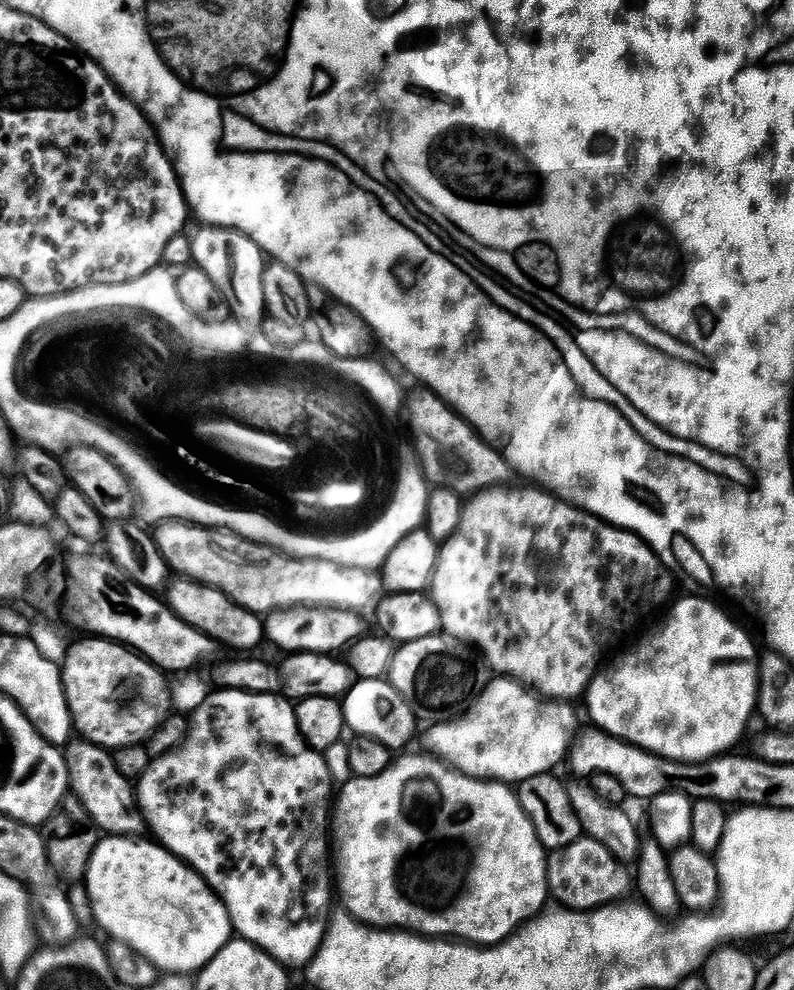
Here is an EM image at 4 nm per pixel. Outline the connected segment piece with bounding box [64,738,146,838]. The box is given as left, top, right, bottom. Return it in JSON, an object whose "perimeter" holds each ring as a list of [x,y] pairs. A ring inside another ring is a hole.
{"perimeter":[[[76,738],[67,745],[64,761],[68,767],[71,795],[80,800],[92,821],[100,827],[101,833],[136,838],[143,833],[140,831],[145,831],[144,818],[134,801],[133,785],[120,773],[109,749],[99,748],[88,740]]]}

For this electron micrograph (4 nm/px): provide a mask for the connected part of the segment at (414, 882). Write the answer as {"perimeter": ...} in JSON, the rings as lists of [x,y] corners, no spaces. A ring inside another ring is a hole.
{"perimeter":[[[431,755],[404,756],[397,759],[378,778],[353,778],[339,789],[338,799],[334,804],[334,819],[330,824],[330,832],[334,837],[334,844],[340,847],[340,872],[338,868],[338,896],[344,899],[347,915],[353,916],[365,926],[375,926],[380,930],[409,930],[420,933],[422,930],[434,930],[434,938],[455,938],[460,942],[471,942],[476,946],[495,946],[503,944],[513,932],[517,931],[525,922],[541,915],[549,903],[548,891],[548,857],[549,853],[542,846],[530,818],[520,805],[519,795],[512,792],[507,783],[493,782],[490,780],[477,780],[475,776],[465,776],[454,768],[449,768],[442,760],[437,760]],[[402,844],[406,850],[402,852]],[[396,876],[400,878],[400,886],[410,896],[410,904],[402,902],[402,896],[396,898]],[[426,902],[426,912],[418,912]]]}

